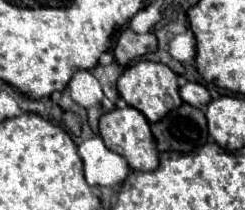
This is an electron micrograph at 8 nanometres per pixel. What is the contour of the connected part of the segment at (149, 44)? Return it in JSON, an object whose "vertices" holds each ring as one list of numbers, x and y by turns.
{"vertices":[[125,29,115,47,115,61,127,65,141,55,153,53,155,49,157,49,157,37,151,31,145,35,137,35,133,29]]}

